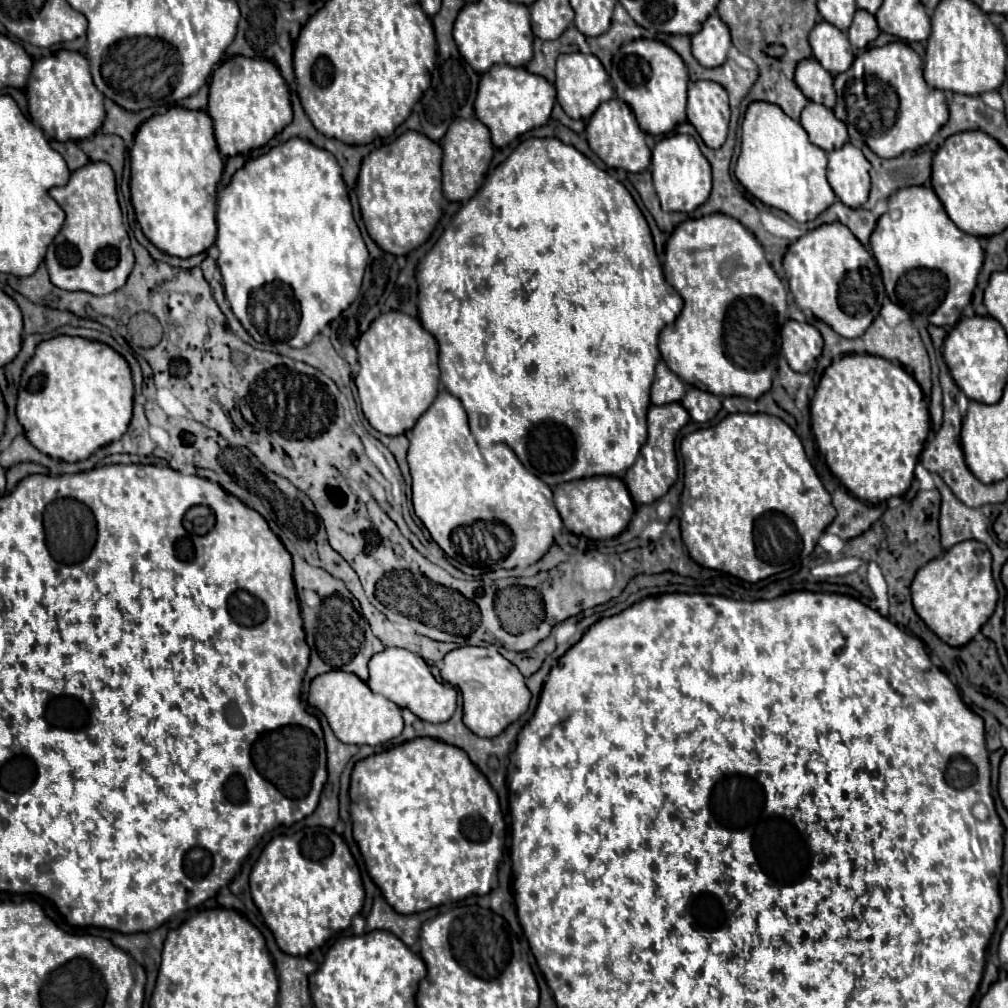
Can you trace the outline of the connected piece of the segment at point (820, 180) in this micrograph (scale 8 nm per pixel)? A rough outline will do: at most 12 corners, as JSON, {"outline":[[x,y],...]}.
{"outline":[[751,102],[735,176],[797,222],[835,202],[827,152]]}

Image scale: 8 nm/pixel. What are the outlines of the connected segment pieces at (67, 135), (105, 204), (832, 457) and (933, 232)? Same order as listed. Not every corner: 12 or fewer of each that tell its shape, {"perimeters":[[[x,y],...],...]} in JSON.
{"perimeters":[[[79,52],[33,64],[31,120],[59,142],[103,124],[103,94]],[[89,162],[51,196],[53,284],[121,288],[133,268],[113,168]],[[901,366],[825,368],[811,428],[859,500],[901,496],[929,432]],[[937,194],[889,198],[871,234],[887,296],[953,326],[983,266]]]}

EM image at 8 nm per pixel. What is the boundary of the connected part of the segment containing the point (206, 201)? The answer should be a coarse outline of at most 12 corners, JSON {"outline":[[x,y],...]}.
{"outline":[[205,110],[145,120],[129,150],[143,234],[189,258],[217,234],[223,158]]}

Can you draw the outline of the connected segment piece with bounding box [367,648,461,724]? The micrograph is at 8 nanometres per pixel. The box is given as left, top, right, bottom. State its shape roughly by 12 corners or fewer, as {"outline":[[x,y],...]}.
{"outline":[[405,648],[369,660],[373,692],[433,724],[449,720],[457,686],[437,682]]}

